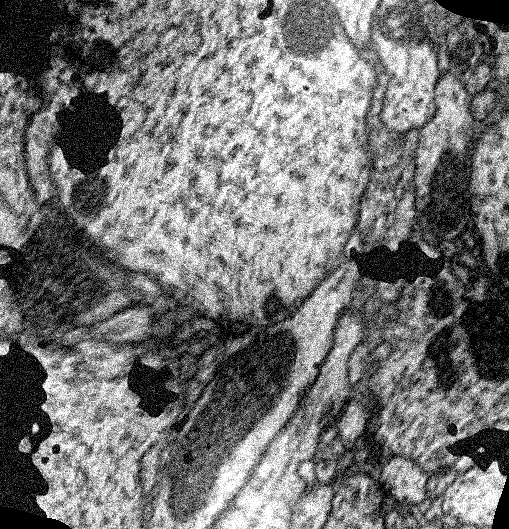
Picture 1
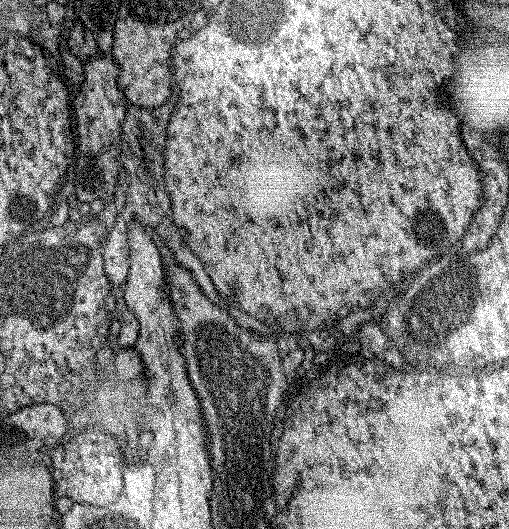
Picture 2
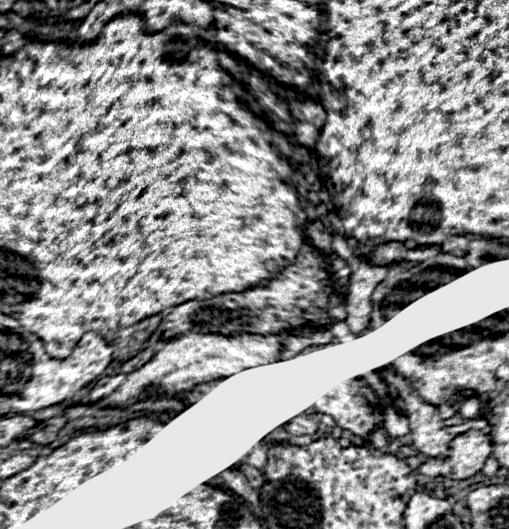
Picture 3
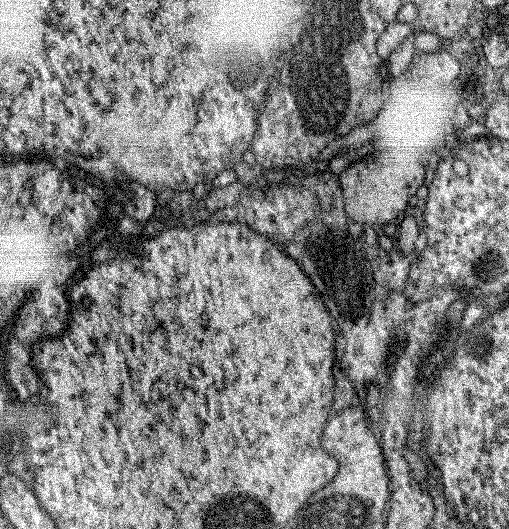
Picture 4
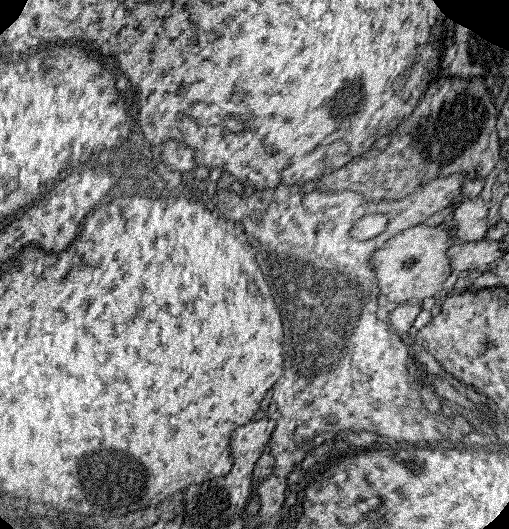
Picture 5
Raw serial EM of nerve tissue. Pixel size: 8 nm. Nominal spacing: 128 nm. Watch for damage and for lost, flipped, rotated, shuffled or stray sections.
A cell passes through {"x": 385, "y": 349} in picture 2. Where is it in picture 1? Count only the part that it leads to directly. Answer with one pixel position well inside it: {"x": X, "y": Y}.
{"x": 121, "y": 328}

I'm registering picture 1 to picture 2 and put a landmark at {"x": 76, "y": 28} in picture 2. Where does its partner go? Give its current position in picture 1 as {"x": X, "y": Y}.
{"x": 482, "y": 76}

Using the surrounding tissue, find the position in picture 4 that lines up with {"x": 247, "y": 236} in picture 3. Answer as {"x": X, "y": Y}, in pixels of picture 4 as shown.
{"x": 249, "y": 268}

